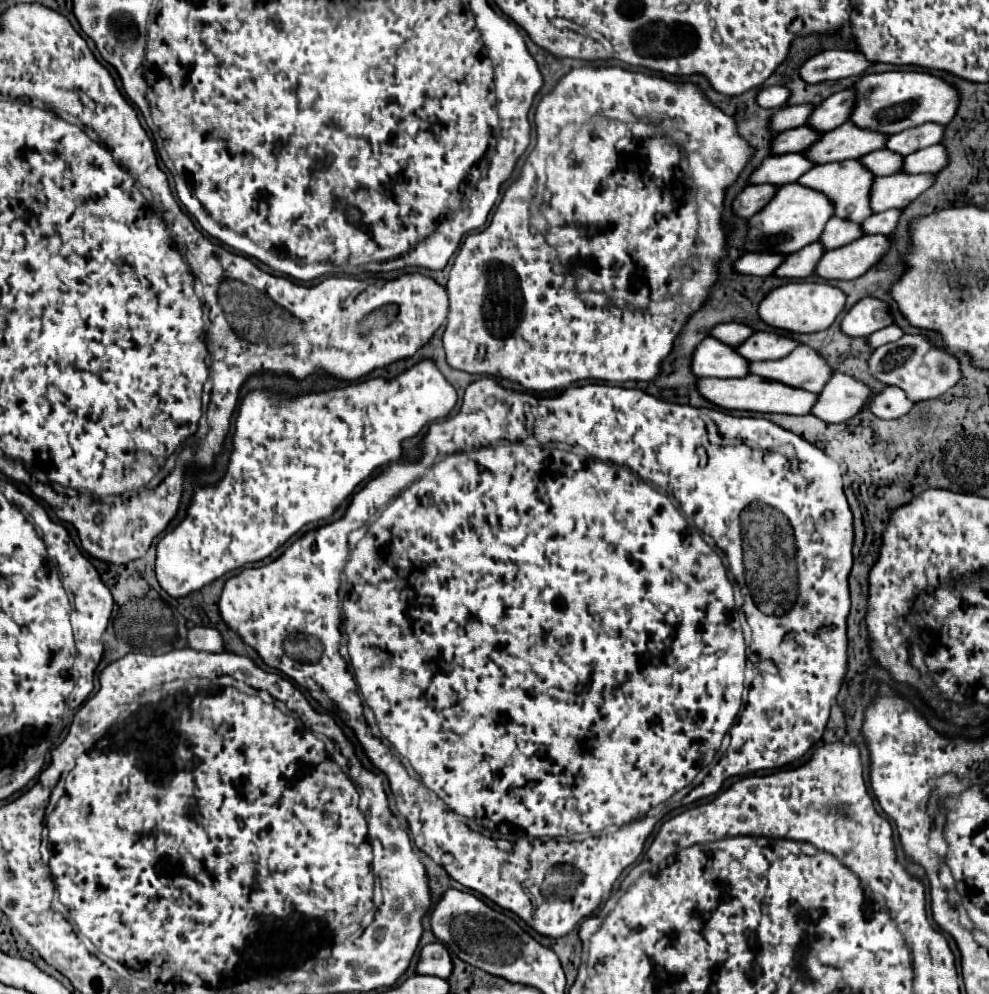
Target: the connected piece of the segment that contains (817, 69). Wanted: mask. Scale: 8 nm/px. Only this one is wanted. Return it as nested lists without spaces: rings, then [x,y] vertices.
[[[824,50],[810,56],[798,70],[800,78],[808,84],[818,84],[826,80],[840,80],[848,76],[862,76],[864,70],[872,66],[862,54],[850,50]]]

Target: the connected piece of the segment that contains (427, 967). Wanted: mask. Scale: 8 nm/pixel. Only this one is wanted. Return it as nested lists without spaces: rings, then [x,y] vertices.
[[[440,942],[428,944],[420,950],[420,958],[416,964],[416,974],[420,976],[438,976],[448,978],[452,970],[452,960],[446,948],[440,946]]]

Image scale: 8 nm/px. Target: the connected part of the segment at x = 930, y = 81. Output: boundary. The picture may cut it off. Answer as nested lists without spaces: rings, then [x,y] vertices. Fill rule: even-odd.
[[[928,72],[864,74],[852,88],[856,90],[856,102],[850,114],[850,122],[862,130],[872,130],[888,136],[926,122],[946,126],[958,108],[958,92],[942,78]]]

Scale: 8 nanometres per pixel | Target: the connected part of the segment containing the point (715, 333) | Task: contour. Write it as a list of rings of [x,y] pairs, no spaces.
[[[728,322],[728,324],[714,326],[708,336],[716,338],[716,340],[720,340],[722,344],[728,344],[728,346],[740,346],[740,342],[744,342],[746,338],[750,338],[750,334],[752,334],[752,328],[748,328],[748,326],[744,326],[744,324]]]

